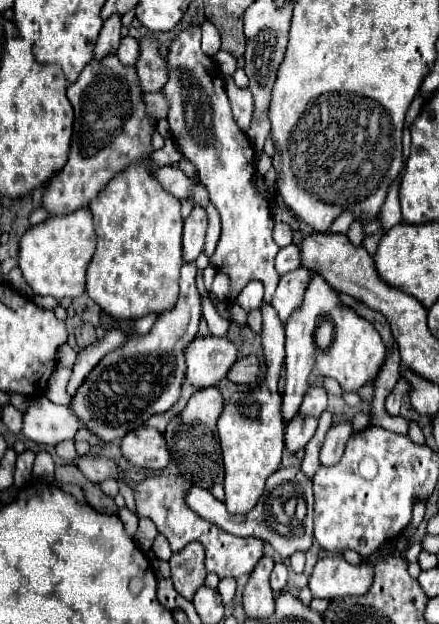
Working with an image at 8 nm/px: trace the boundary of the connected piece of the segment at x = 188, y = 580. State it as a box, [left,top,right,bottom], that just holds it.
[171,543,205,599]

